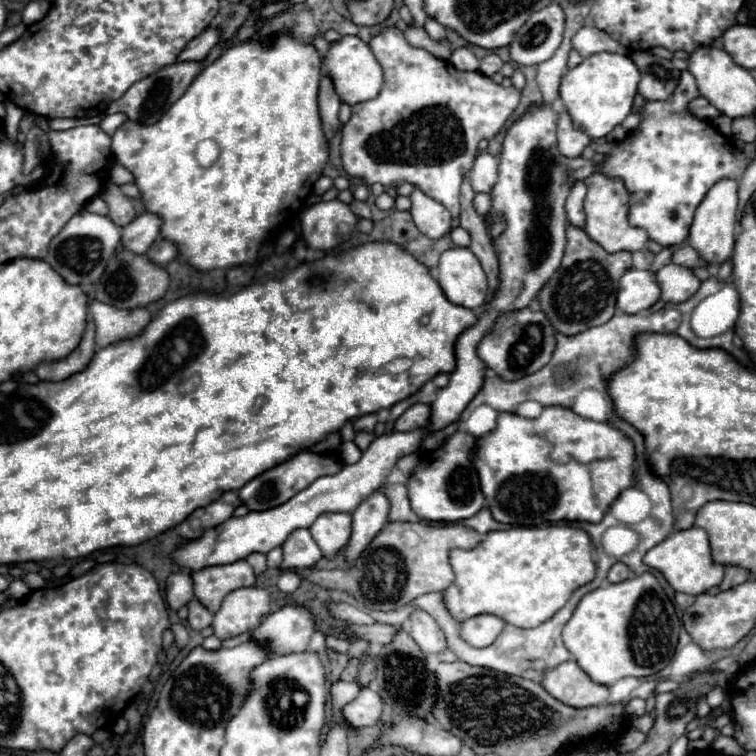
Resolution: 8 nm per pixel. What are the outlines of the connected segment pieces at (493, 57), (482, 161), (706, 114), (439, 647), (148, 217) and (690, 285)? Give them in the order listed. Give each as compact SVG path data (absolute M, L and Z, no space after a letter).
M489 54L481 60L481 66L479 66L479 72L485 74L485 76L491 76L495 72L499 72L503 68L503 60L497 56L497 54Z
M481 152L471 168L471 186L475 192L491 192L497 184L497 160L489 152Z
M699 96L699 98L695 98L695 100L689 102L689 114L697 116L697 118L701 118L701 120L713 120L713 118L717 118L721 112L719 112L717 108L713 108L703 96Z
M415 610L411 614L409 632L411 632L413 640L419 644L419 648L425 654L439 654L439 652L445 652L447 650L445 634L435 624L435 620L429 614L421 612L421 610Z
M143 212L131 224L121 228L121 244L129 252L145 254L147 248L153 244L161 230L161 218L149 212Z
M677 264L663 266L655 276L657 276L657 284L661 288L663 302L673 302L673 304L685 302L701 286L701 282L695 278L695 274L689 268L677 266Z

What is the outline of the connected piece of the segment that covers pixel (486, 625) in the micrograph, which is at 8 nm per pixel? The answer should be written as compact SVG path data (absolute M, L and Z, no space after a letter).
M489 614L473 616L473 620L465 620L461 624L461 638L475 648L485 648L495 642L503 626L505 622L497 616L489 616Z

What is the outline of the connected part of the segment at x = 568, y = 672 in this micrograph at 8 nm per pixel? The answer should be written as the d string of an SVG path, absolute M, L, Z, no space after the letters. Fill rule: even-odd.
M567 660L559 664L557 668L551 668L543 674L541 686L563 704L569 704L573 708L587 708L597 704L607 704L609 688L595 684L589 680L589 676L581 670L575 660Z

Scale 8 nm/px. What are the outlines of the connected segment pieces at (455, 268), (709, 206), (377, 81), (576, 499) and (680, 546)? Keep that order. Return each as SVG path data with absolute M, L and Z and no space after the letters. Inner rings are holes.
M451 248L441 254L437 282L447 300L463 308L479 308L487 300L487 276L469 248Z
M721 180L717 182L699 204L691 232L689 232L689 246L695 248L707 266L723 264L731 260L735 248L735 224L737 224L737 182L735 180Z
M343 36L341 40L331 42L327 56L323 58L323 68L333 82L337 96L349 106L375 98L381 90L381 84L383 84L381 66L377 64L371 48L363 40L359 40L357 36Z
M543 408L535 420L499 414L497 428L481 436L475 452L481 490L497 522L543 526L551 522L601 522L623 490L635 486L635 446L611 424L577 416L569 408Z
M687 528L687 530L679 530L669 534L661 544L657 544L655 548L651 548L643 562L651 568L655 568L657 572L663 574L663 578L669 582L669 586L675 592L685 592L685 594L703 594L709 588L715 588L723 574L725 568L717 566L711 558L711 548L709 548L709 538L707 532L703 528Z

